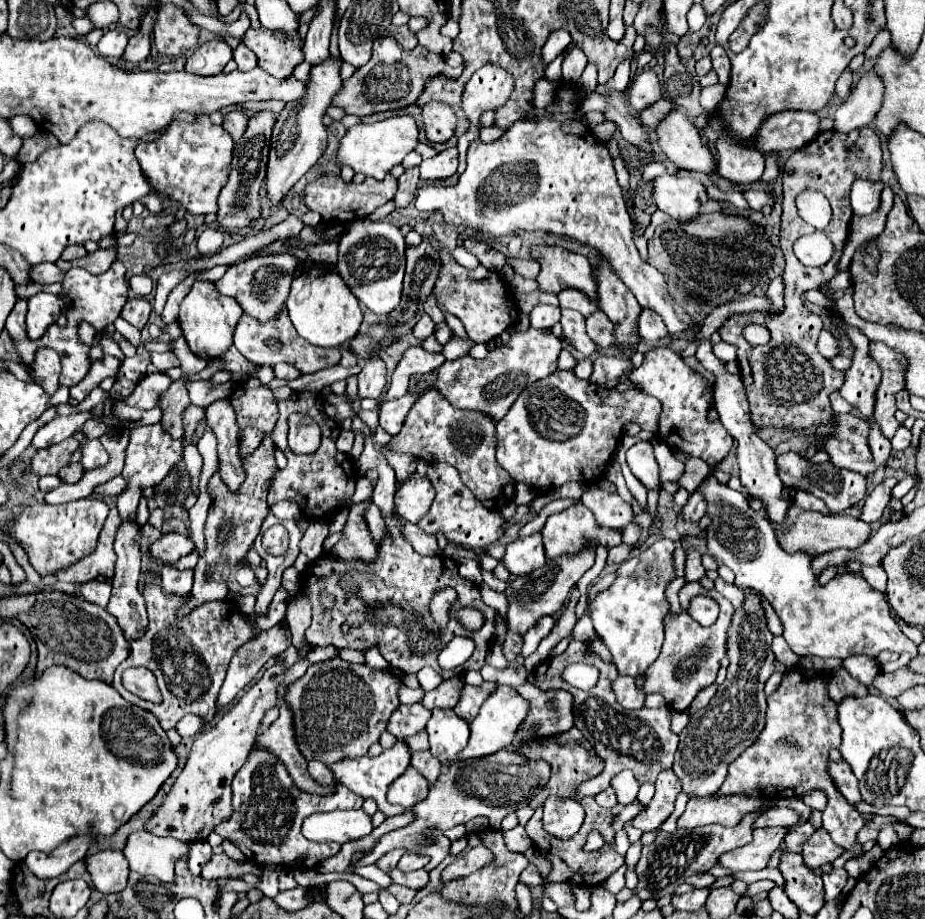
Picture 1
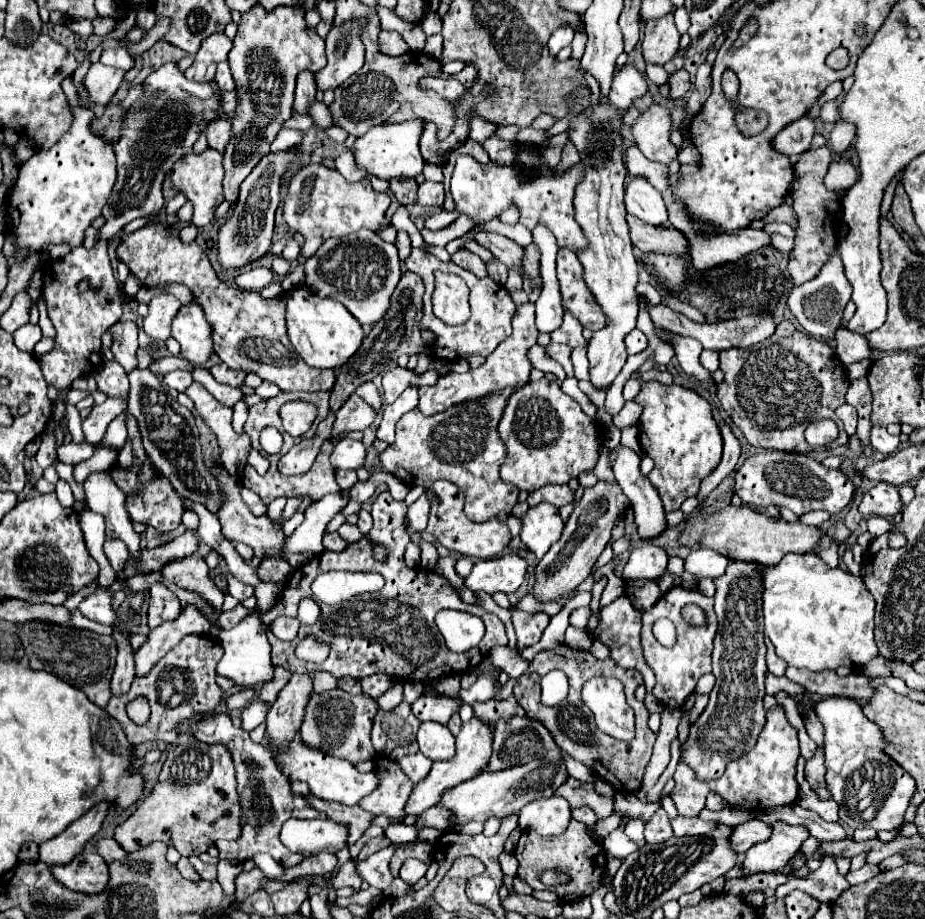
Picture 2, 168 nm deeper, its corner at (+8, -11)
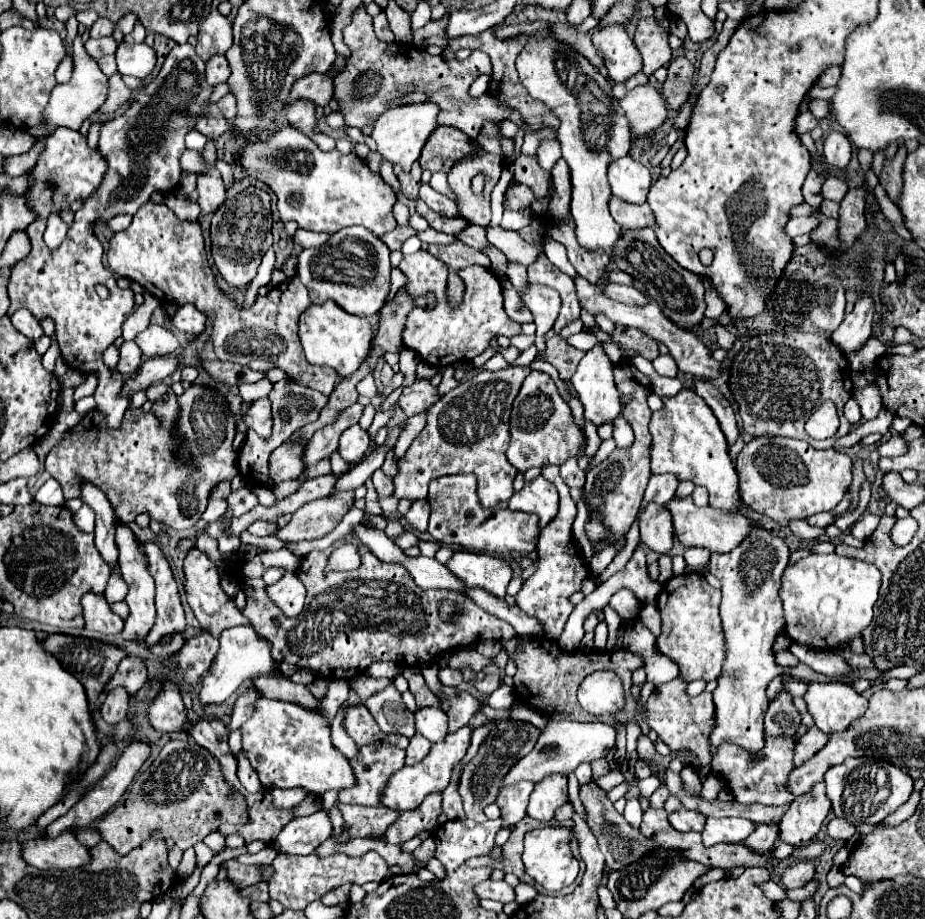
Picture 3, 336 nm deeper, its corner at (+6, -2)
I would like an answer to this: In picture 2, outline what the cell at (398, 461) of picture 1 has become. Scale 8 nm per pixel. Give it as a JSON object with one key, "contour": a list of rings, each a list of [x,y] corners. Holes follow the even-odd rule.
{"contour":[[[382,492],[374,504],[372,504],[372,518],[374,526],[370,530],[370,538],[376,538],[388,548],[388,558],[386,562],[378,562],[372,558],[372,546],[368,540],[360,540],[358,544],[348,544],[342,552],[322,552],[316,554],[312,560],[308,560],[304,566],[300,566],[290,580],[284,586],[284,596],[276,602],[274,608],[270,608],[266,614],[262,614],[262,622],[270,624],[278,616],[294,616],[298,612],[298,604],[304,598],[312,598],[310,584],[320,572],[330,572],[330,570],[348,570],[348,572],[380,572],[386,580],[384,588],[380,592],[368,592],[362,596],[354,596],[346,602],[340,604],[322,604],[320,606],[320,618],[316,624],[300,626],[300,632],[296,640],[292,642],[282,642],[274,638],[272,632],[268,632],[268,640],[272,644],[272,662],[276,666],[282,666],[290,670],[292,674],[314,674],[318,670],[330,672],[336,680],[350,676],[350,678],[366,678],[372,674],[388,674],[392,678],[402,678],[402,680],[420,680],[424,682],[424,676],[420,672],[470,672],[474,666],[478,666],[484,656],[490,652],[494,646],[506,646],[508,638],[505,626],[494,614],[486,612],[484,608],[478,606],[468,606],[464,604],[456,590],[444,580],[444,576],[426,572],[422,568],[408,568],[404,564],[404,550],[408,544],[408,532],[402,526],[406,518],[406,502],[396,502],[390,492]],[[444,610],[462,610],[470,612],[478,618],[482,618],[486,626],[486,634],[476,646],[476,650],[468,652],[452,652],[444,646],[444,638],[436,628],[434,616]],[[304,638],[316,638],[318,642],[324,642],[330,646],[330,656],[320,664],[306,662],[296,658],[294,650],[298,642]]]}

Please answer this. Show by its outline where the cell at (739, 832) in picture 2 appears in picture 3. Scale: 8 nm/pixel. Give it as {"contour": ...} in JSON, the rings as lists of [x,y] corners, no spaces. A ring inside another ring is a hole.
{"contour":[[[708,817],[702,841],[706,847],[712,847],[716,843],[742,843],[756,831],[754,821],[742,819],[742,817],[728,817],[728,819],[714,819]]]}

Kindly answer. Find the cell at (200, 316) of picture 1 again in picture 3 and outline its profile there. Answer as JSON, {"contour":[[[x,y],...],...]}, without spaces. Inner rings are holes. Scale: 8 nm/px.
{"contour":[[[182,305],[178,307],[176,315],[172,317],[172,323],[184,331],[184,333],[192,333],[192,335],[200,335],[206,329],[206,315],[202,315],[196,307],[192,305]]]}

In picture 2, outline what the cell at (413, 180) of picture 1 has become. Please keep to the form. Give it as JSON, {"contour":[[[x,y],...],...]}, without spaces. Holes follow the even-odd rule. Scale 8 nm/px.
{"contour":[[[412,178],[410,180],[392,180],[390,188],[394,190],[400,204],[414,204],[416,202],[416,190],[418,190],[416,180],[412,180]]]}

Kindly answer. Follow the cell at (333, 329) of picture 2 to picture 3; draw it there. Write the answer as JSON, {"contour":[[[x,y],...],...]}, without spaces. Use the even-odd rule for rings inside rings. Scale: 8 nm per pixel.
{"contour":[[[326,301],[322,305],[312,303],[300,315],[298,327],[300,327],[300,331],[298,331],[300,343],[304,347],[308,363],[318,363],[318,365],[334,367],[340,377],[348,377],[348,375],[352,375],[360,367],[360,363],[366,357],[366,351],[370,349],[370,341],[374,337],[372,325],[370,325],[368,319],[354,317],[354,315],[346,313],[334,301]]]}

